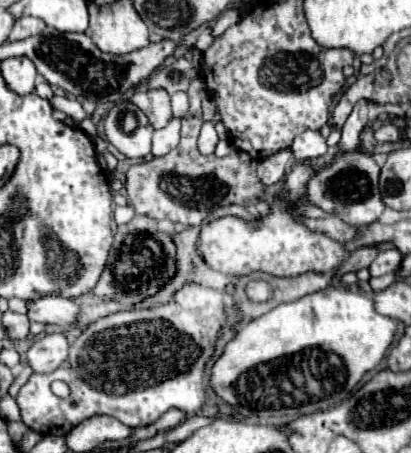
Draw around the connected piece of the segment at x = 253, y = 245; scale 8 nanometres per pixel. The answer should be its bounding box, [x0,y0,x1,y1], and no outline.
[200,163,346,277]

